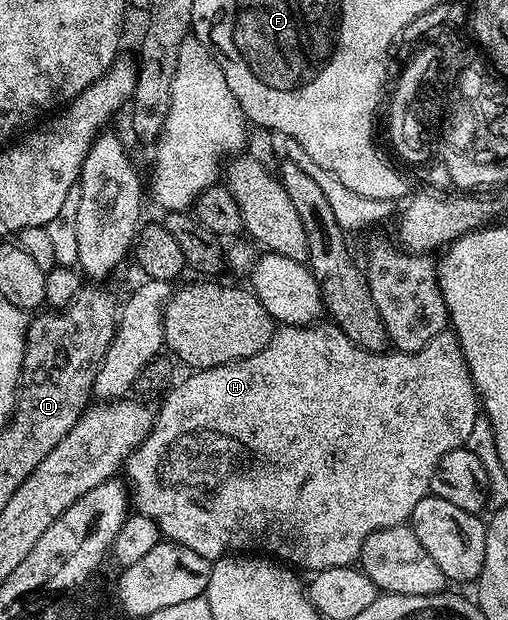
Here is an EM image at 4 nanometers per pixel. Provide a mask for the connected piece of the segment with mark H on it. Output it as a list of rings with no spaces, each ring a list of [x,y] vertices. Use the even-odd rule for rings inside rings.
[[[309,325],[306,327],[286,327],[281,326],[279,330],[272,336],[272,340],[266,345],[266,349],[262,349],[256,355],[251,355],[249,359],[237,359],[234,363],[226,365],[218,365],[217,367],[205,367],[203,369],[193,370],[188,373],[184,380],[177,382],[163,396],[162,402],[159,404],[156,412],[156,420],[150,429],[150,433],[142,441],[142,445],[133,451],[132,456],[126,461],[127,482],[130,484],[130,499],[134,504],[135,510],[141,515],[150,517],[160,527],[161,536],[165,540],[173,543],[181,543],[186,549],[194,549],[194,553],[198,553],[202,557],[206,557],[210,561],[225,558],[229,553],[263,553],[268,557],[275,557],[277,560],[283,561],[285,564],[291,565],[293,568],[309,567],[309,572],[325,571],[331,567],[347,567],[355,564],[360,558],[360,547],[366,541],[366,537],[378,529],[386,529],[387,527],[399,527],[407,524],[414,513],[414,505],[418,505],[418,501],[422,501],[422,497],[426,497],[432,490],[432,478],[439,469],[440,462],[452,450],[463,448],[468,442],[470,433],[474,429],[474,421],[478,417],[478,396],[476,386],[472,384],[472,374],[468,368],[466,357],[460,348],[460,339],[455,331],[445,329],[441,331],[438,337],[434,337],[428,344],[415,353],[381,353],[379,351],[367,351],[358,345],[354,345],[349,339],[340,332],[339,327],[329,325],[329,327],[320,327],[321,325]]]

